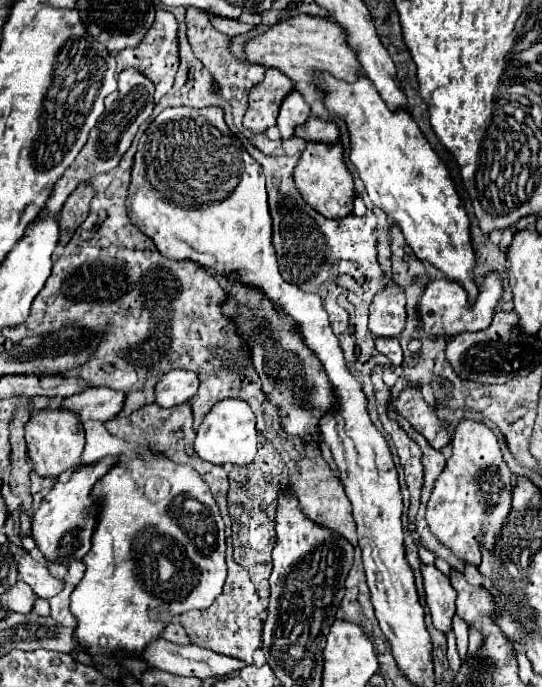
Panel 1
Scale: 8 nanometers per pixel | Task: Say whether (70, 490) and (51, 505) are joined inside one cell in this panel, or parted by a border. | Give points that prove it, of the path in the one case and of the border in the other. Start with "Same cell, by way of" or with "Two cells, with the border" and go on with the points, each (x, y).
Same cell, by way of (61, 496)

